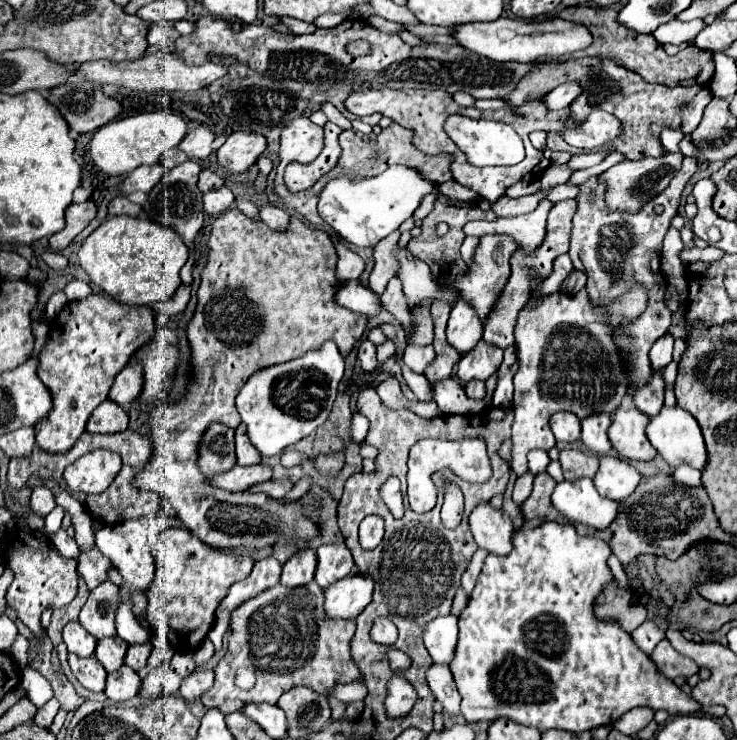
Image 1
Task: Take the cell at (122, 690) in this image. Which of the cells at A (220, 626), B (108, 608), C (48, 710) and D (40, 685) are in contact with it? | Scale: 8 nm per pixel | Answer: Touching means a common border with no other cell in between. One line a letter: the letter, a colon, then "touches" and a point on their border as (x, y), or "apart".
A: apart
B: apart
C: apart
D: apart

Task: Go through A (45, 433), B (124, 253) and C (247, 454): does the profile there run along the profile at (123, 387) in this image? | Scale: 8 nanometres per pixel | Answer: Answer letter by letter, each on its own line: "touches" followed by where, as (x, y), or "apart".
A: touches (116, 375)
B: apart
C: apart

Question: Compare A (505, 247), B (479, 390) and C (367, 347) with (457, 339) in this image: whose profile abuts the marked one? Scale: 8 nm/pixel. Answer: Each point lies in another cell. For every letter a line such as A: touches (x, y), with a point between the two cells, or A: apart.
A: touches (473, 308)
B: apart
C: apart

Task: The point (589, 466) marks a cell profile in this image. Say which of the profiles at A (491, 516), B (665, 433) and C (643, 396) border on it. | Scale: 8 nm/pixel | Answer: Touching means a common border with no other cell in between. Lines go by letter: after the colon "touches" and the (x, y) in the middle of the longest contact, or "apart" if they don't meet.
A: apart
B: apart
C: apart

